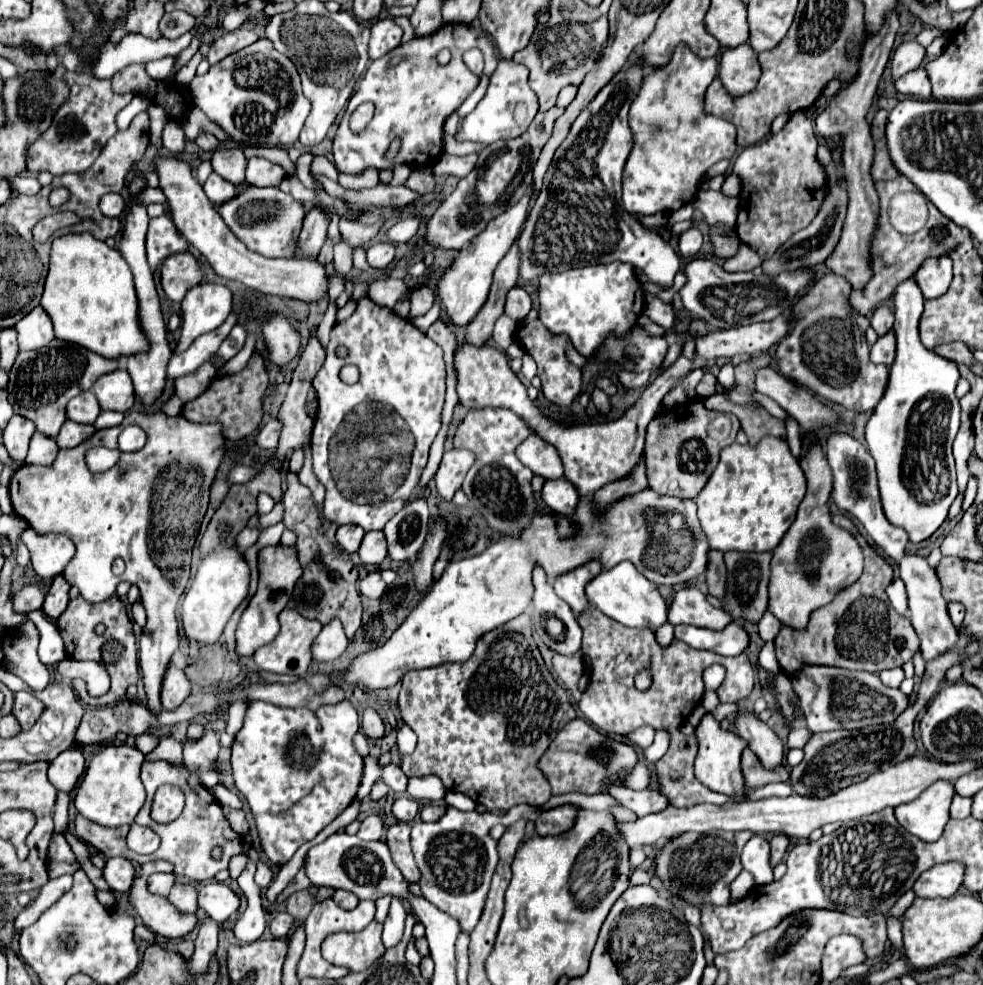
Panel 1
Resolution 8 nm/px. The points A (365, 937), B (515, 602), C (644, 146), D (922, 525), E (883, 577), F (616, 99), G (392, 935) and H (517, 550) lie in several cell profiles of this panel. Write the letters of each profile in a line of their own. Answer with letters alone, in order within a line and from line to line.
A
B H
C
D
E
F
G

